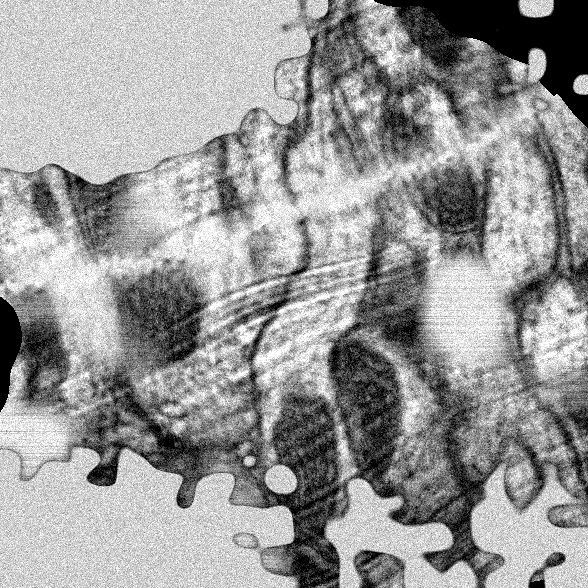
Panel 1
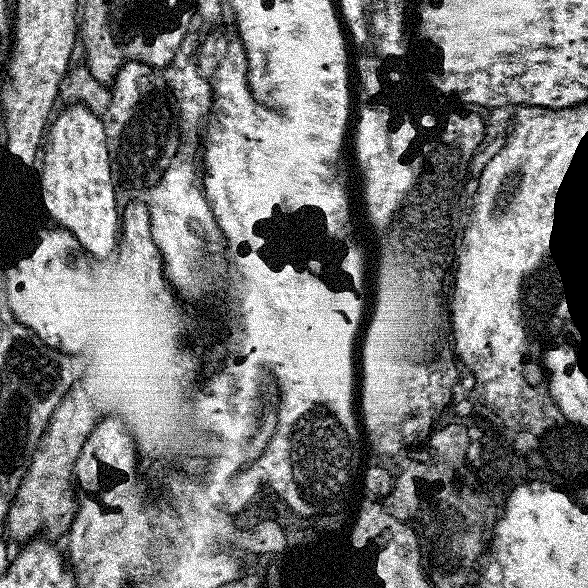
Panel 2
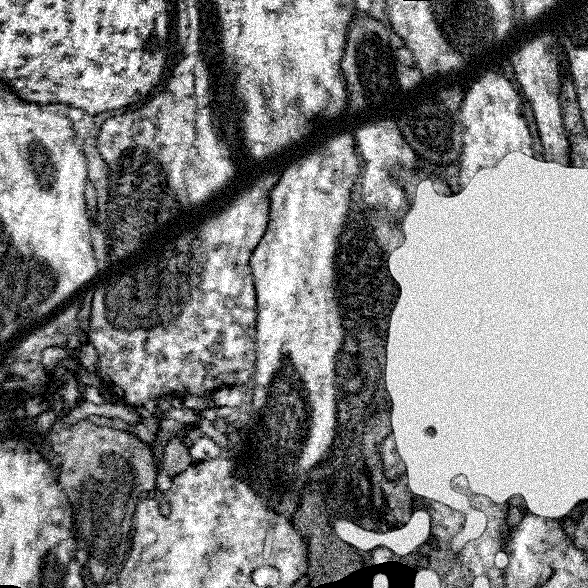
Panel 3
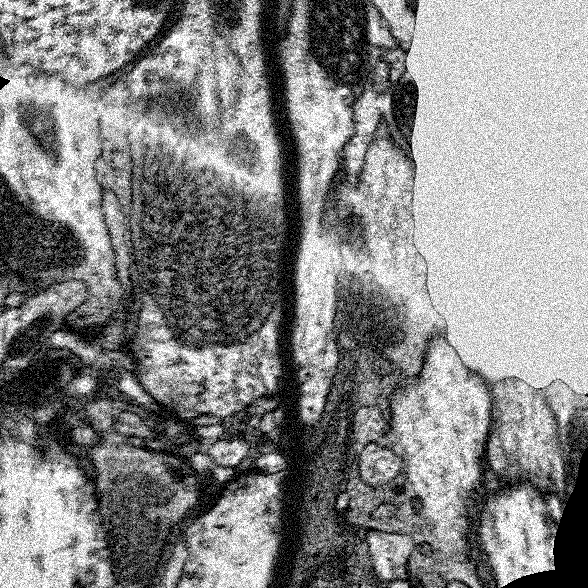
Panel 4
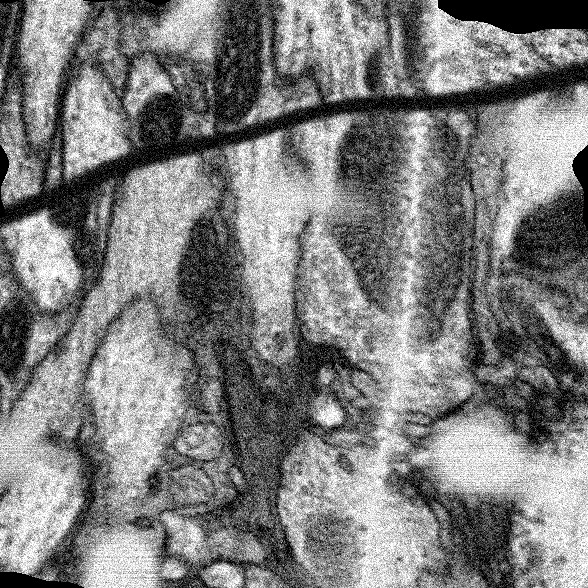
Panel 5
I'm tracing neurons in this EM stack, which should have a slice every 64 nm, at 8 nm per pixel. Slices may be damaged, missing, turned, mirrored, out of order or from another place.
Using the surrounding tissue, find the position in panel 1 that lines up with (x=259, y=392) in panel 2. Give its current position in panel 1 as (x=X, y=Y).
(x=352, y=365)

